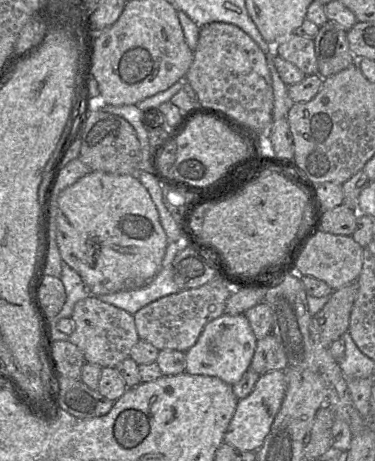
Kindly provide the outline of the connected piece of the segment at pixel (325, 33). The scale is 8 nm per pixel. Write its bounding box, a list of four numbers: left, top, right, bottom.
[314,21,357,78]

